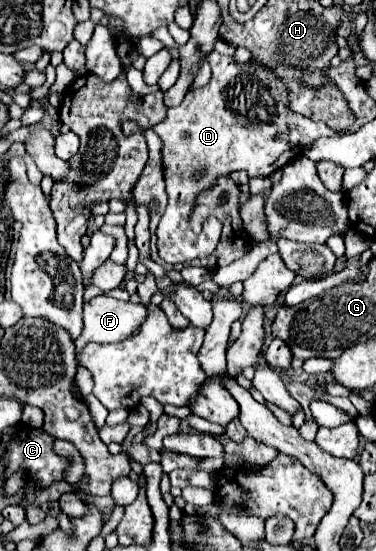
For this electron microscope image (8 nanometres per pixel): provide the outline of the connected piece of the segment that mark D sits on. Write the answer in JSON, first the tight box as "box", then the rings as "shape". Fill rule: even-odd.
{"box":[153,52,335,264],"shape":[[[211,52],[207,60],[213,70],[211,82],[205,88],[189,90],[183,102],[175,108],[169,108],[167,118],[161,124],[153,126],[153,130],[163,142],[163,168],[165,168],[165,182],[169,194],[167,210],[157,226],[157,248],[159,248],[159,256],[169,264],[205,258],[215,250],[217,242],[221,240],[221,222],[217,218],[205,220],[203,230],[199,234],[195,234],[187,224],[189,208],[193,208],[193,196],[197,196],[201,188],[209,188],[209,184],[213,184],[213,180],[221,176],[221,172],[231,174],[235,170],[247,170],[251,178],[271,176],[271,172],[283,168],[289,158],[299,156],[317,138],[335,136],[335,132],[325,122],[313,122],[307,116],[293,114],[287,108],[289,102],[287,102],[285,86],[281,84],[281,80],[273,76],[273,72],[269,72],[261,64],[257,62],[239,64],[231,56],[221,56],[217,52]],[[277,134],[281,134],[283,140],[273,140]]]}

